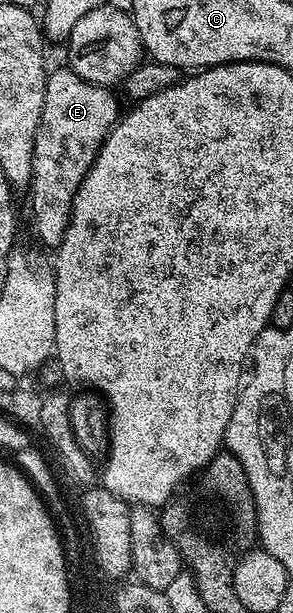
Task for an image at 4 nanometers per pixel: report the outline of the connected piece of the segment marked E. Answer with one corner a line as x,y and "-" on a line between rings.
70,68
52,69
48,73
43,124
37,132
33,148
29,195
35,234
50,248
58,248
61,240
65,240
77,192
95,163
103,141
121,117
119,102
113,91
89,80
81,80
81,76

